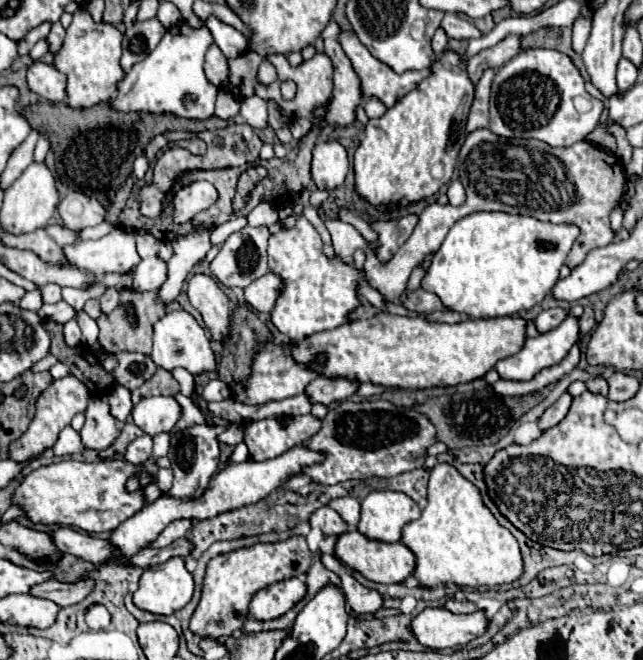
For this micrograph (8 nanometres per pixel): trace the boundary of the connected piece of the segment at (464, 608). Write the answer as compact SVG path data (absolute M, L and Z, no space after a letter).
M454 597L446 601L446 609L452 613L474 613L478 607L472 601L456 601Z

